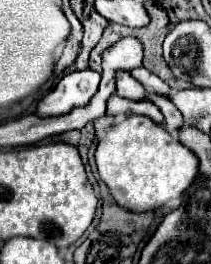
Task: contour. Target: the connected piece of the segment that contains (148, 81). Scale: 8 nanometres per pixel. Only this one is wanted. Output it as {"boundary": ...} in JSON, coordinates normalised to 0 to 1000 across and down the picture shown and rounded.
{"boundary":[[[640,258],[630,273],[621,273],[621,288],[640,295],[640,303],[659,303],[706,348],[725,348],[725,356],[754,356],[754,364],[801,364],[810,356],[810,333],[754,295],[754,288],[735,288],[735,280],[716,280],[697,258]]]}

